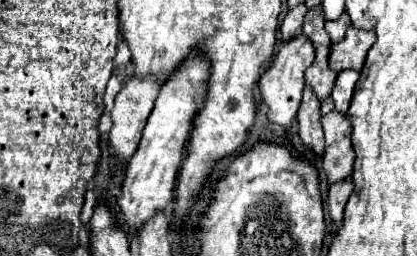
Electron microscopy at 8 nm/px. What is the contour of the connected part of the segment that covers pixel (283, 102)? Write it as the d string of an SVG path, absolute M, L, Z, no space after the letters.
M302 34L280 46L270 70L262 76L262 82L260 82L262 102L268 106L266 116L270 122L284 126L284 128L290 128L294 124L296 114L298 114L298 106L302 100L302 90L304 90L304 72L312 62L314 62L314 46Z

